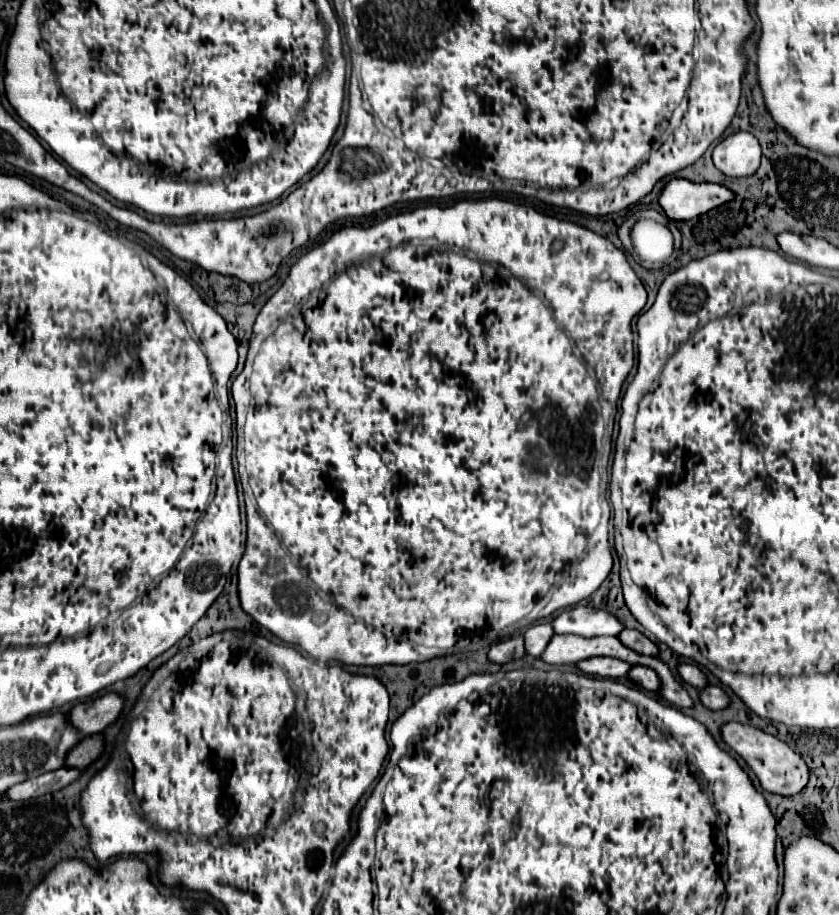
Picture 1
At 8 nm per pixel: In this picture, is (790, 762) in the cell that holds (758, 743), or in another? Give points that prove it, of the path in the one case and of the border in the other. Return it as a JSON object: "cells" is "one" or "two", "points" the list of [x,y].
{"cells":"one","points":[[769,760]]}

